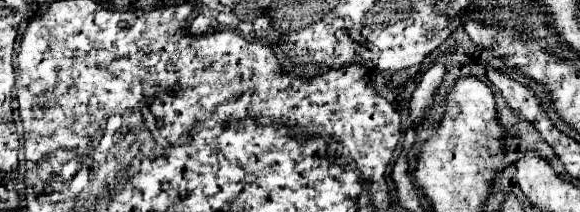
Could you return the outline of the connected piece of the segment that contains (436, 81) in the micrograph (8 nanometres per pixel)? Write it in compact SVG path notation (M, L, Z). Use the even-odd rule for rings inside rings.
M443 64L431 66L431 68L423 74L417 90L413 92L413 98L411 98L411 120L413 120L415 124L421 120L423 110L431 104L431 98L433 98L437 86L441 84L443 72L445 72L445 70L443 70Z

